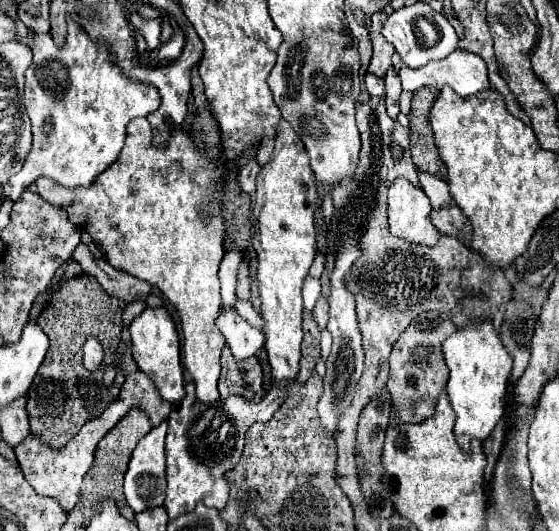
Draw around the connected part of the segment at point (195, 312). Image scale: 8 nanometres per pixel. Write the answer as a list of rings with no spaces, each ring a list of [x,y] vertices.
[[[134,119],[128,125],[126,143],[118,159],[98,175],[90,187],[68,189],[58,185],[48,177],[36,181],[38,195],[50,205],[66,209],[70,221],[80,229],[88,231],[96,245],[102,247],[106,261],[118,271],[130,273],[138,279],[148,281],[166,295],[166,299],[176,307],[182,325],[182,353],[184,367],[194,379],[196,401],[204,405],[214,405],[218,401],[218,377],[220,377],[220,351],[226,345],[224,335],[216,327],[216,317],[220,311],[220,281],[218,265],[224,257],[224,219],[220,215],[220,195],[222,195],[222,175],[226,159],[208,161],[196,149],[190,133],[176,129],[164,149],[152,145],[152,131],[148,119]]]

